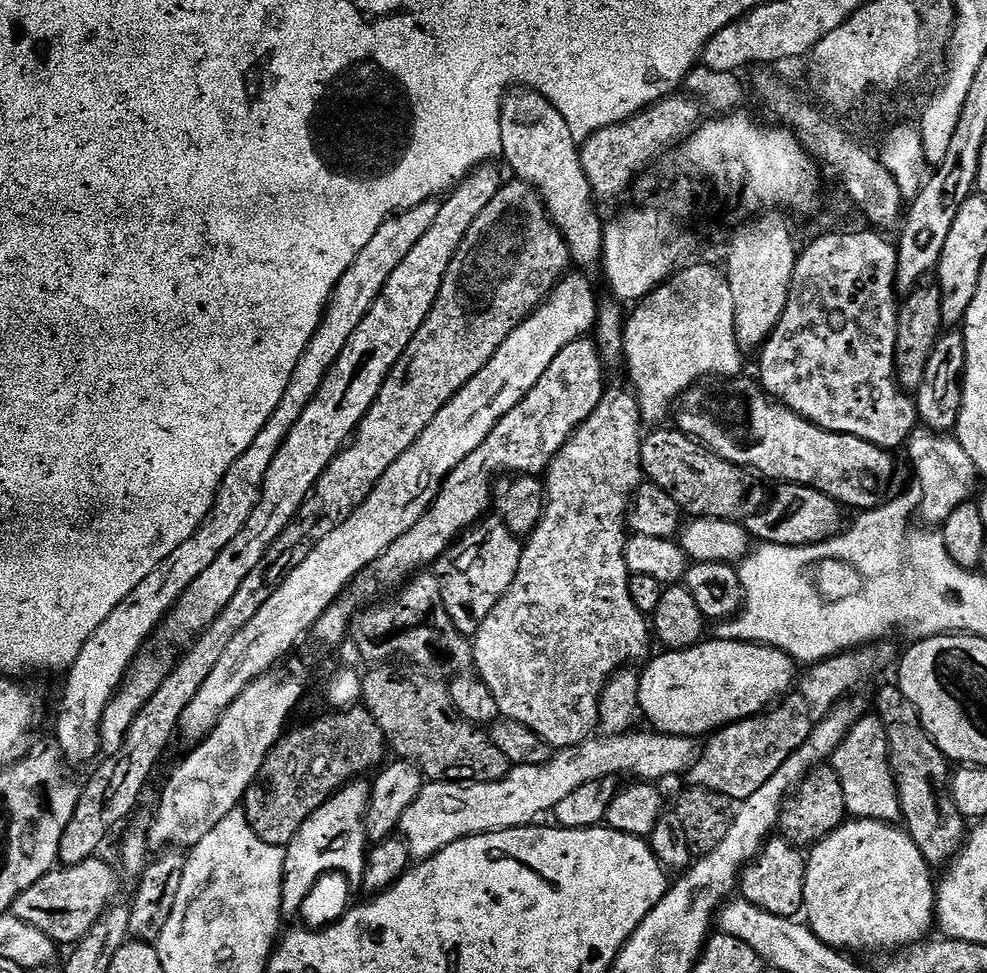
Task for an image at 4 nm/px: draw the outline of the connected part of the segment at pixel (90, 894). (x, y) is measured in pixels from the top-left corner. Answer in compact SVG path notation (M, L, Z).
M93 858L73 868L60 866L47 872L12 903L11 914L48 935L57 945L75 945L113 907L115 900L112 899L120 892L121 877L117 869L100 859Z

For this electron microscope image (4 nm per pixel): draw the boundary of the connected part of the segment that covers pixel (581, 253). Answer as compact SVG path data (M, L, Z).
M512 90L504 97L504 105L500 111L500 125L502 126L502 160L512 167L517 181L528 184L539 192L548 207L550 218L558 226L568 243L568 254L577 269L588 270L601 263L604 255L605 221L600 221L596 213L597 201L592 194L592 187L584 164L580 161L580 148L577 140L570 134L570 126L566 126L566 118L551 104L541 92L531 90Z

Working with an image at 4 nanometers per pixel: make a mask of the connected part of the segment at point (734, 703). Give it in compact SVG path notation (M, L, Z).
M719 638L705 639L703 642L694 645L692 648L687 648L681 652L671 650L661 651L661 656L653 655L647 661L646 667L643 669L640 678L640 711L645 721L649 720L651 727L655 731L666 736L686 736L689 738L707 737L709 734L715 733L721 728L727 728L729 724L737 724L739 720L749 720L752 716L761 715L773 707L777 702L783 701L784 697L792 691L797 679L798 669L797 661L791 656L785 654L782 650L771 648L765 644L748 644L745 640L721 640Z

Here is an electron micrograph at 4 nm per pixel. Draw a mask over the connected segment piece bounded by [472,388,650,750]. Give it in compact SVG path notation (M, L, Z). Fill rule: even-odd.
M620 388L614 389L613 392L612 389L605 391L599 406L594 410L594 414L590 414L590 418L586 418L586 422L580 424L576 433L564 443L562 450L558 450L558 454L549 464L546 473L544 517L523 545L524 553L520 559L518 574L514 578L510 590L500 599L498 606L494 606L494 610L490 610L490 618L486 618L486 622L482 622L482 626L472 640L472 662L475 671L490 690L490 694L494 694L494 702L498 702L500 707L500 716L514 722L522 722L522 726L530 726L530 730L534 730L534 734L538 734L556 750L572 748L589 739L597 731L600 723L600 695L608 685L608 681L616 675L618 670L636 666L639 660L641 662L647 661L650 656L650 651L648 652L650 624L634 606L634 598L630 598L630 586L628 585L630 573L627 568L627 558L624 556L625 544L630 539L629 533L626 531L628 510L632 507L632 497L636 495L636 491L646 480L640 457L640 441L642 439L640 403L636 400L635 391L627 391L623 392Z

